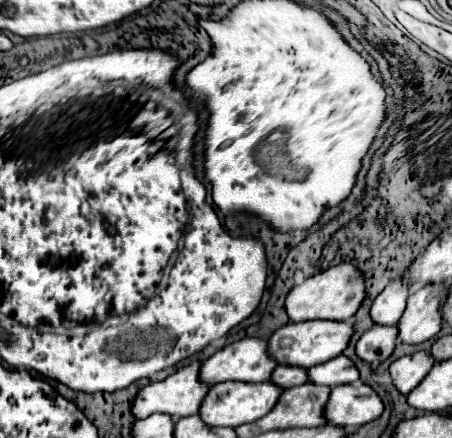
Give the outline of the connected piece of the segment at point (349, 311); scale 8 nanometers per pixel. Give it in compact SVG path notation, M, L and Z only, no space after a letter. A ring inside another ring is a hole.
M336 265L308 277L302 285L296 285L286 297L286 311L290 315L290 321L308 321L308 319L348 321L350 317L356 315L364 297L366 297L364 277L360 277L360 273L352 269L352 265Z

